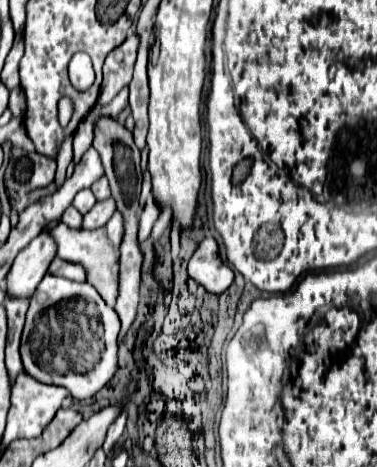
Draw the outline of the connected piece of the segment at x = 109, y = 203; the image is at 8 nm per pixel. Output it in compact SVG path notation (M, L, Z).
M107 199L107 201L99 201L93 205L93 209L89 213L83 215L83 223L81 223L81 229L97 229L97 227L103 227L109 217L115 213L115 205L113 205L113 199Z

